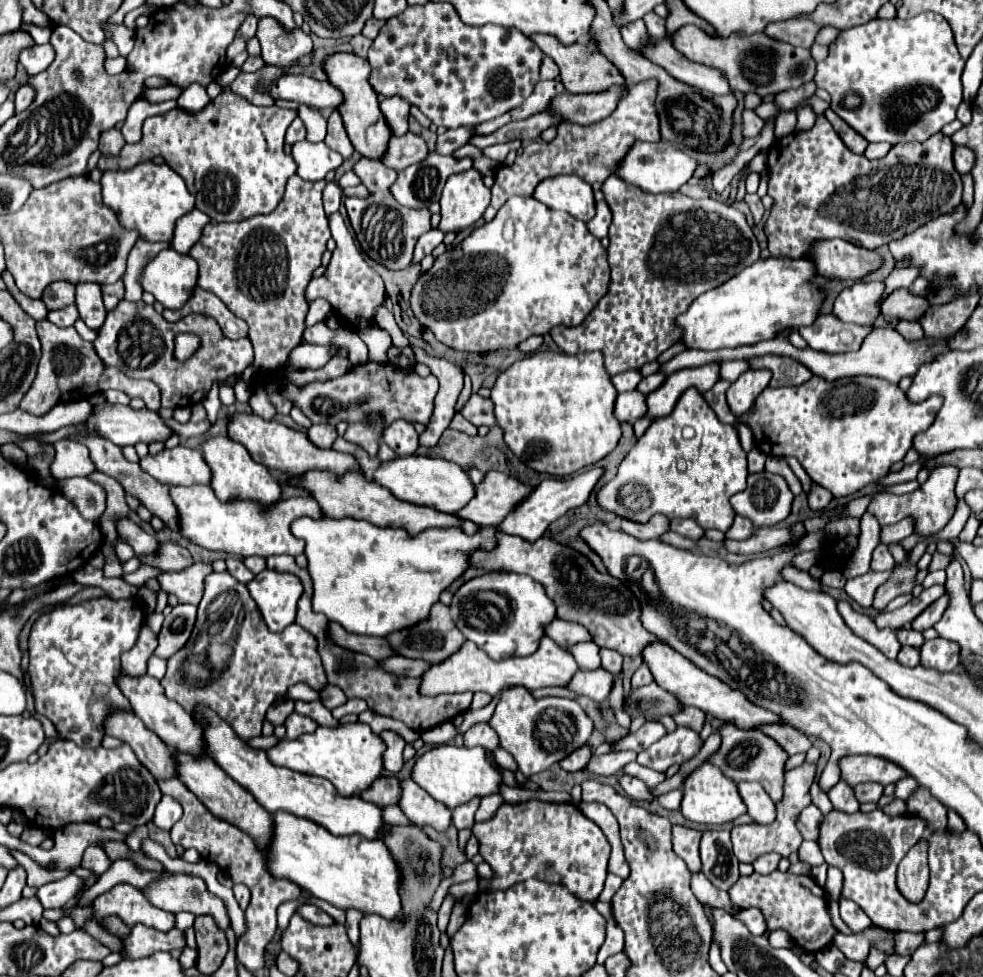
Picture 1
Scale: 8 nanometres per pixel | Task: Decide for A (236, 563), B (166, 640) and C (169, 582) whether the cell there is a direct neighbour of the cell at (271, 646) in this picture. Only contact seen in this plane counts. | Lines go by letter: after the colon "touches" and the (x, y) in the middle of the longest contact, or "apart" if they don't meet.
A: touches (236, 577)
B: touches (188, 638)
C: touches (203, 587)

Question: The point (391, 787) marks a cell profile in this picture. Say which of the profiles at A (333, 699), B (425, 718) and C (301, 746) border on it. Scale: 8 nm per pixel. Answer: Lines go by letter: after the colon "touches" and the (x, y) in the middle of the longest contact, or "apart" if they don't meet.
A: apart
B: apart
C: touches (372, 784)

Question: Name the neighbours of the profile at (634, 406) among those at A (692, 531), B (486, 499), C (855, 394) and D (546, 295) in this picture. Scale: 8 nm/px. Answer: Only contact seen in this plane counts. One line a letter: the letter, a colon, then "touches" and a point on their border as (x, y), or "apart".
A: apart
B: apart
C: apart
D: apart

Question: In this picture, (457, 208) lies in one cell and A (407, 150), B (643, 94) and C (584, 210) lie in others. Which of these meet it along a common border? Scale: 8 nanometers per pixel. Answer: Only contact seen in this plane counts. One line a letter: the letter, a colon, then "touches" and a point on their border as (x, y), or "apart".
A: apart
B: touches (489, 202)
C: apart

